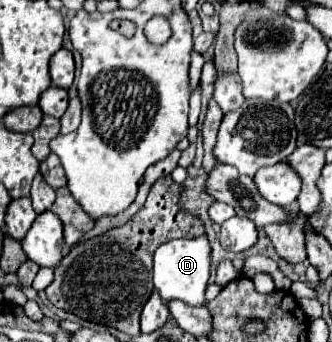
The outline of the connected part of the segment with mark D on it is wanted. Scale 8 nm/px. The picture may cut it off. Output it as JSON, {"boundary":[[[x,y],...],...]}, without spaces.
{"boundary":[[[207,236],[199,238],[181,238],[161,244],[155,252],[155,270],[153,270],[153,284],[161,294],[163,302],[169,300],[183,300],[191,306],[205,306],[205,290],[211,276],[211,244]]]}

